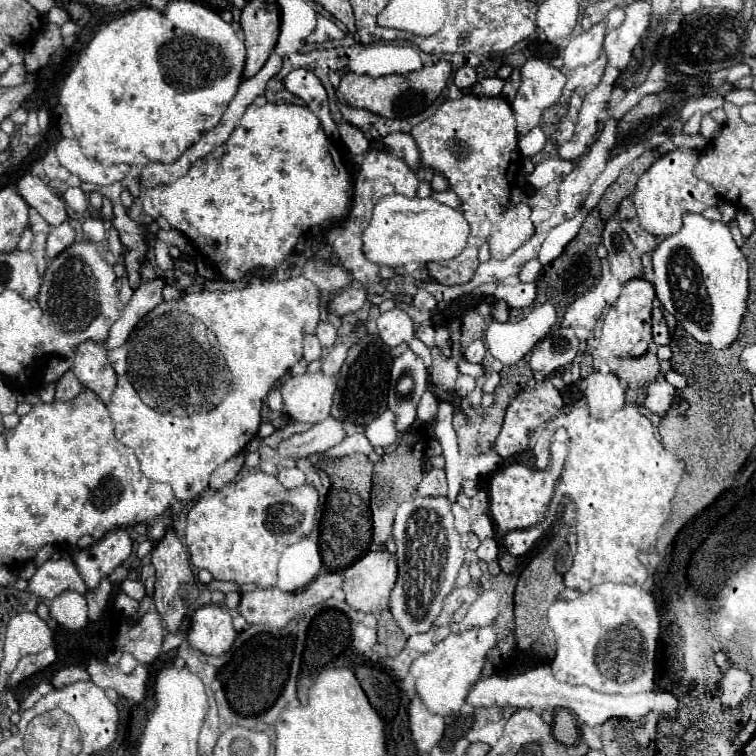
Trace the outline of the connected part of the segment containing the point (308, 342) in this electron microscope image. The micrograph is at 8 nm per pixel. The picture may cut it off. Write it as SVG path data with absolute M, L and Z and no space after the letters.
M309 334L309 338L305 338L305 352L303 352L303 358L307 362L313 362L313 360L319 360L321 358L321 344L317 340L317 336Z

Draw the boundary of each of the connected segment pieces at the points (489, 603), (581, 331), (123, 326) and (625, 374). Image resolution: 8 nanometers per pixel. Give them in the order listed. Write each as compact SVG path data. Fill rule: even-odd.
M485 590L481 596L469 606L467 616L461 620L463 628L483 628L495 622L499 614L499 596L495 590Z
M589 290L583 296L579 296L565 312L563 316L563 326L571 326L576 332L580 341L586 341L593 328L595 322L601 318L601 312L605 308L605 298L601 296L601 292L597 290ZM583 326L583 327L577 327Z
M155 278L155 280L149 280L149 282L143 282L131 296L131 300L127 302L127 306L123 308L121 312L121 318L111 326L111 332L109 332L109 338L103 342L103 346L107 350L111 348L117 348L117 346L123 346L129 332L135 328L135 324L149 312L153 310L153 306L161 304L163 302L163 296L161 296L161 290L163 290L165 282L161 278Z
M653 350L641 358L613 358L611 372L627 382L629 388L643 388L659 376L659 360Z

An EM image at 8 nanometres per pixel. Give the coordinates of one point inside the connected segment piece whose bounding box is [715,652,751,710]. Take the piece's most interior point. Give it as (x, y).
(734, 688)

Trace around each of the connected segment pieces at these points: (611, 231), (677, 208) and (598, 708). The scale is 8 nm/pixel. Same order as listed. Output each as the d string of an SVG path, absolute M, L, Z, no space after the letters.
M613 216L603 230L603 246L609 252L609 262L611 262L611 274L623 284L633 278L643 276L643 264L641 256L637 254L635 246L631 244L629 236L625 230L619 226L617 218Z
M677 148L661 156L637 182L633 204L637 208L637 216L641 226L653 236L671 236L681 230L683 214L687 212L703 212L709 206L719 204L717 190L707 182L699 180L693 174L693 166L697 164L697 154L693 150Z
M537 666L531 668L523 674L517 676L485 676L475 682L471 692L467 694L467 702L475 708L479 706L515 706L515 708L529 708L529 710L557 710L557 708L567 708L571 710L581 724L587 726L601 726L609 718L627 718L627 720L641 720L649 712L657 712L663 718L675 718L679 710L679 700L665 690L659 692L643 692L643 694L633 694L633 696L623 696L623 694L601 694L591 690L589 686L571 686L557 682L551 674L551 668Z

